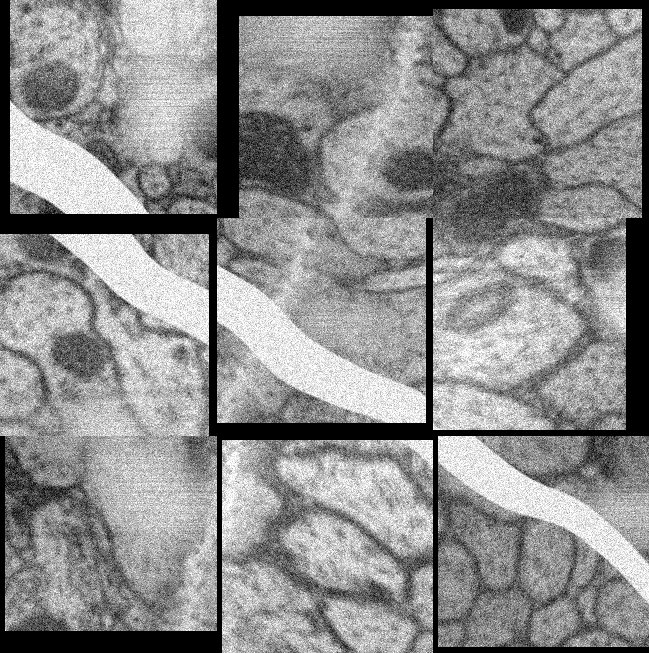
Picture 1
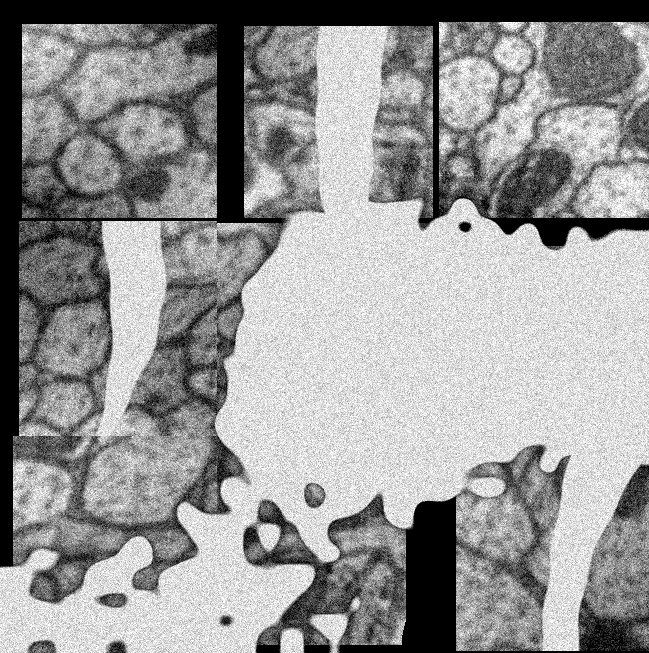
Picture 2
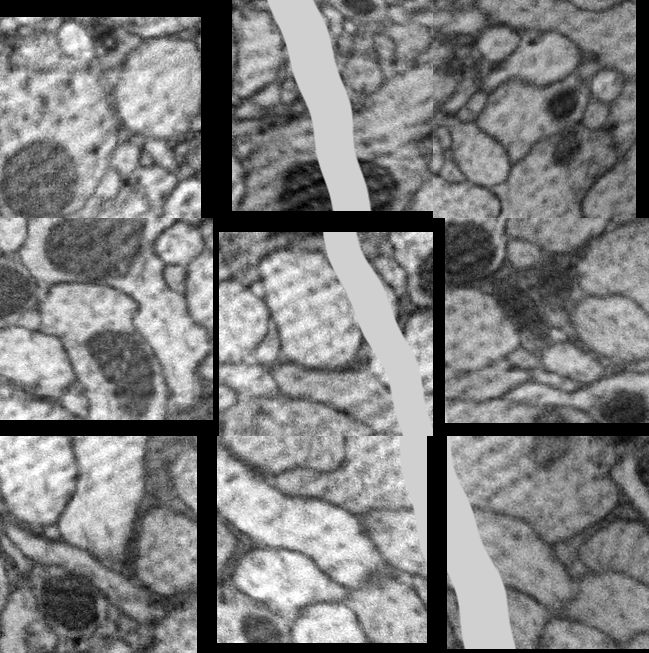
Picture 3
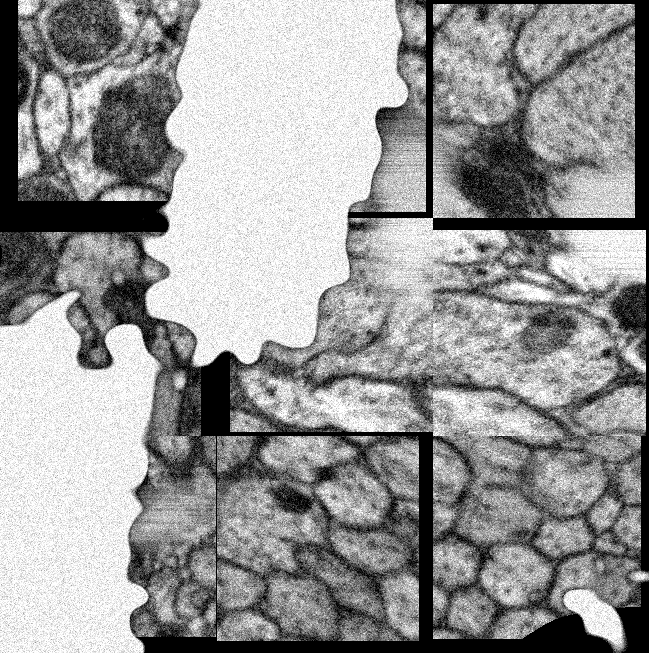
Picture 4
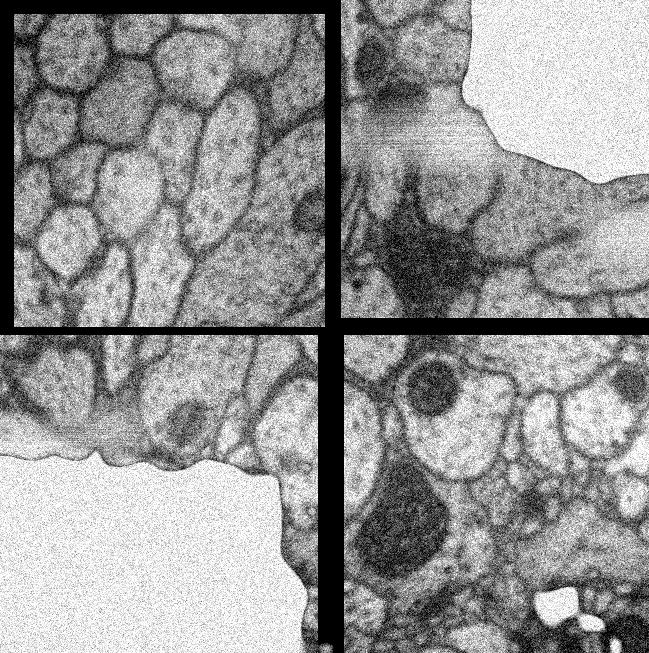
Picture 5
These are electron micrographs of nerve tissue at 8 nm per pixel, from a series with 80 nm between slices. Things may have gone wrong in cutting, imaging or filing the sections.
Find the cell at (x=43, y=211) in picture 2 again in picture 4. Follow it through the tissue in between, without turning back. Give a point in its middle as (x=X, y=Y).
(x=453, y=563)

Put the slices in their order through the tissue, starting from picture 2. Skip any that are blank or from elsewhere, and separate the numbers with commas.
2, 3, 4, 5, 1

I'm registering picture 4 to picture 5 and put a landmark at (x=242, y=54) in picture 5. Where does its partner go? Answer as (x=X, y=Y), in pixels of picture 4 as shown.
(x=606, y=456)

